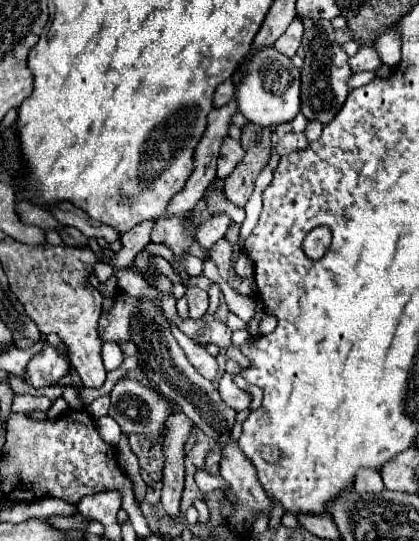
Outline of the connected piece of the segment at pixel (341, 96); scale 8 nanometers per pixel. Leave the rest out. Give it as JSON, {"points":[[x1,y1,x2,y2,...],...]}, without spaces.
{"points":[[303,19,305,35,303,35,303,49,305,49,305,65,301,69,301,111,307,119,315,119,321,123,329,123,347,99,347,79,351,77,351,69,347,63,347,55,339,43,335,43,333,27,329,21,311,21]]}

